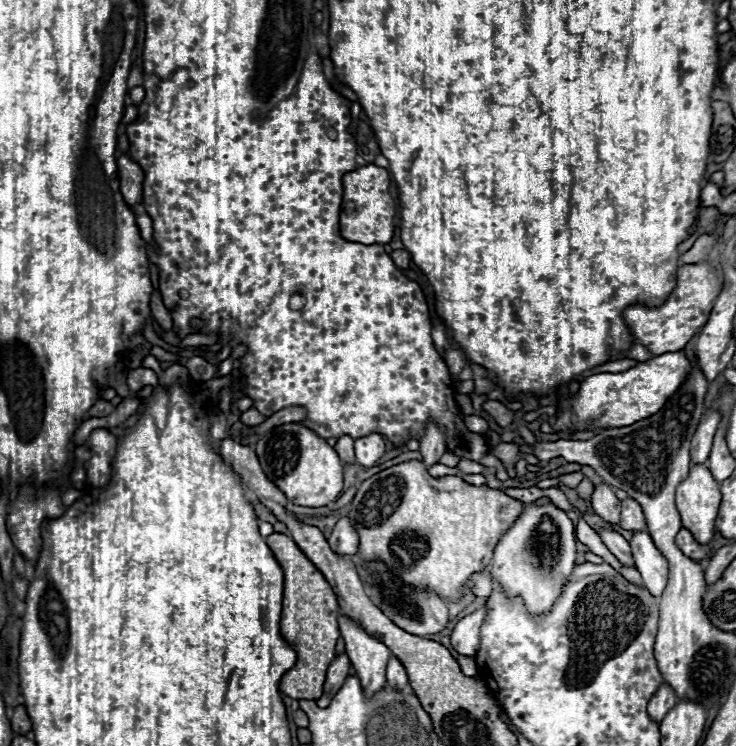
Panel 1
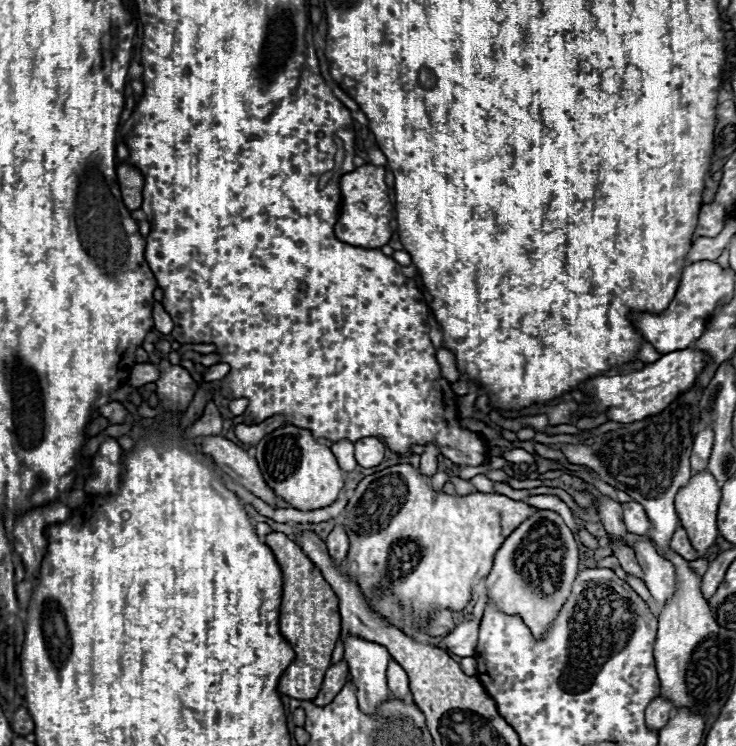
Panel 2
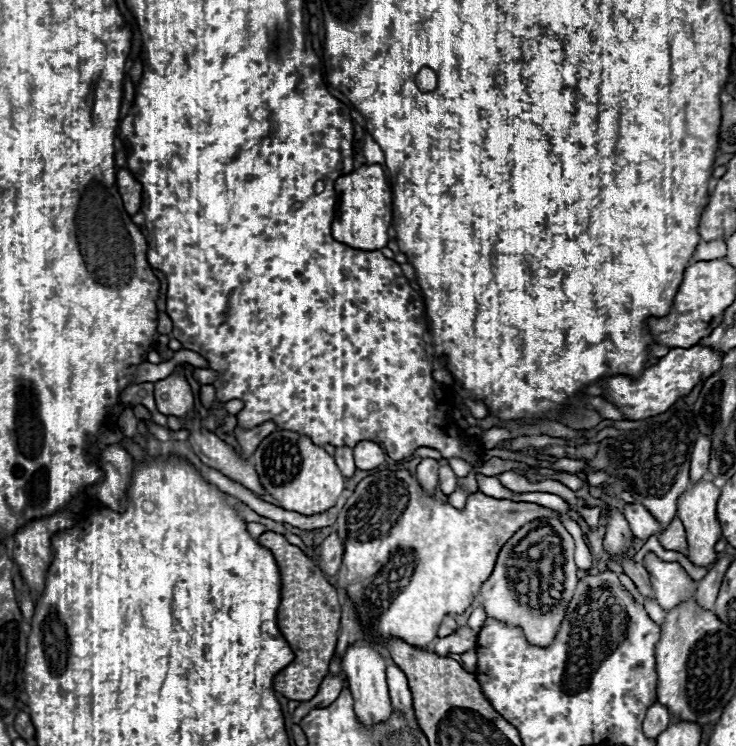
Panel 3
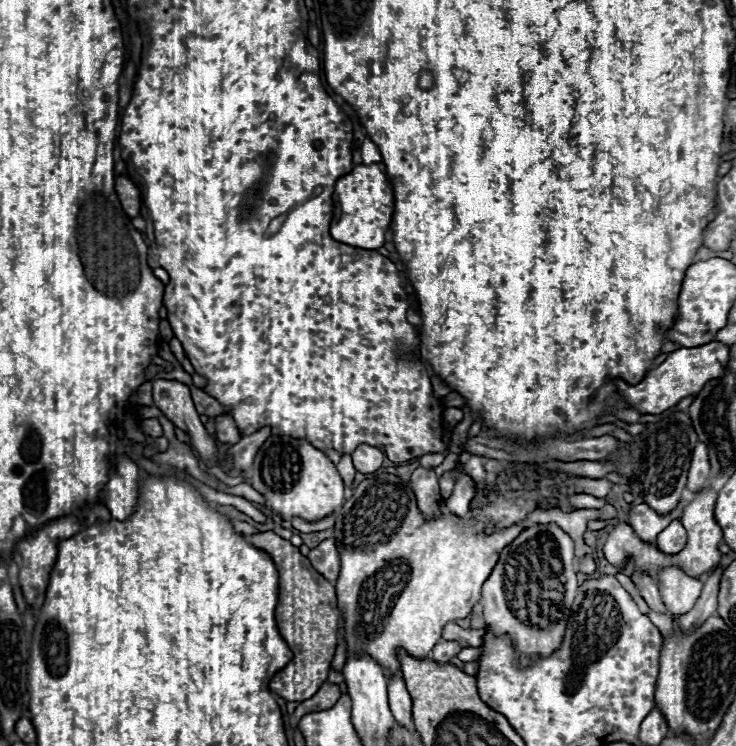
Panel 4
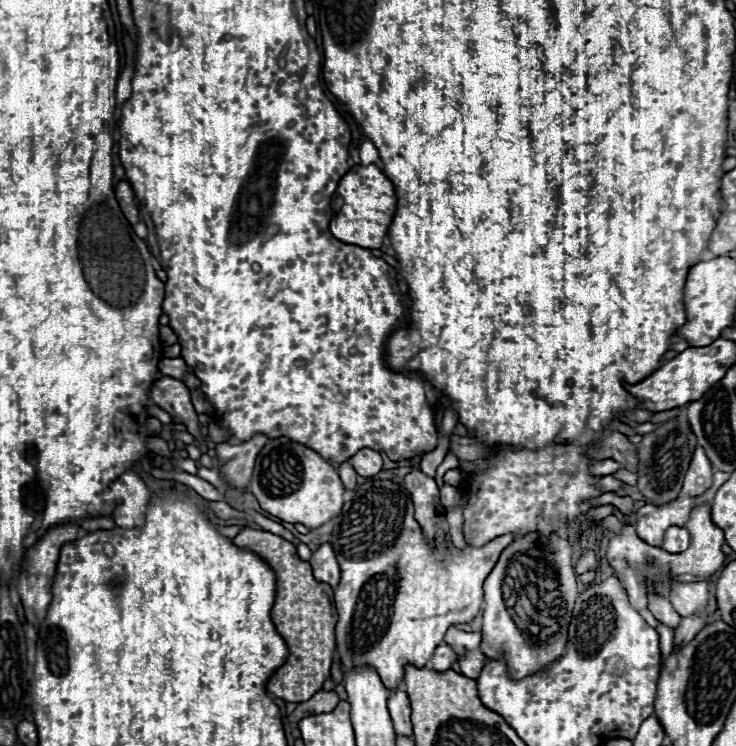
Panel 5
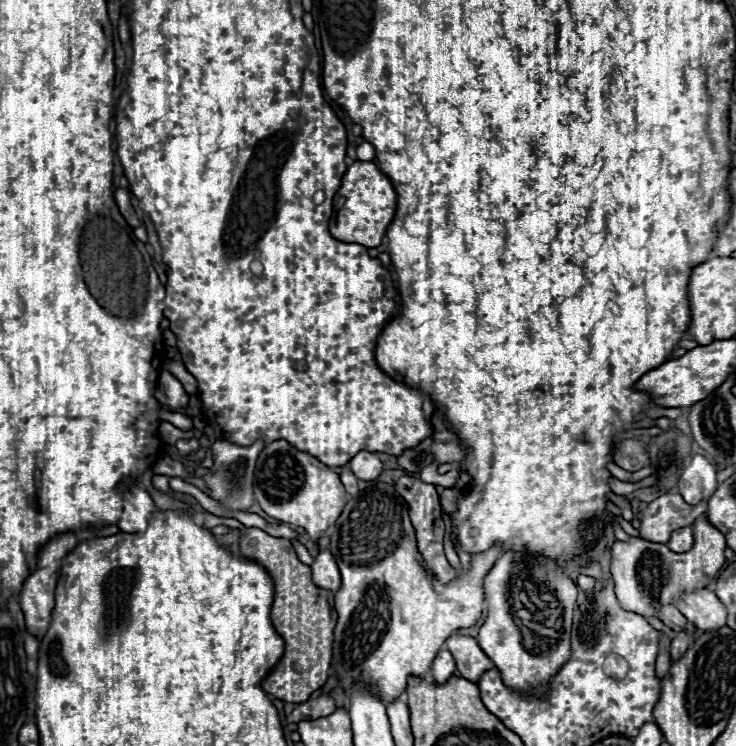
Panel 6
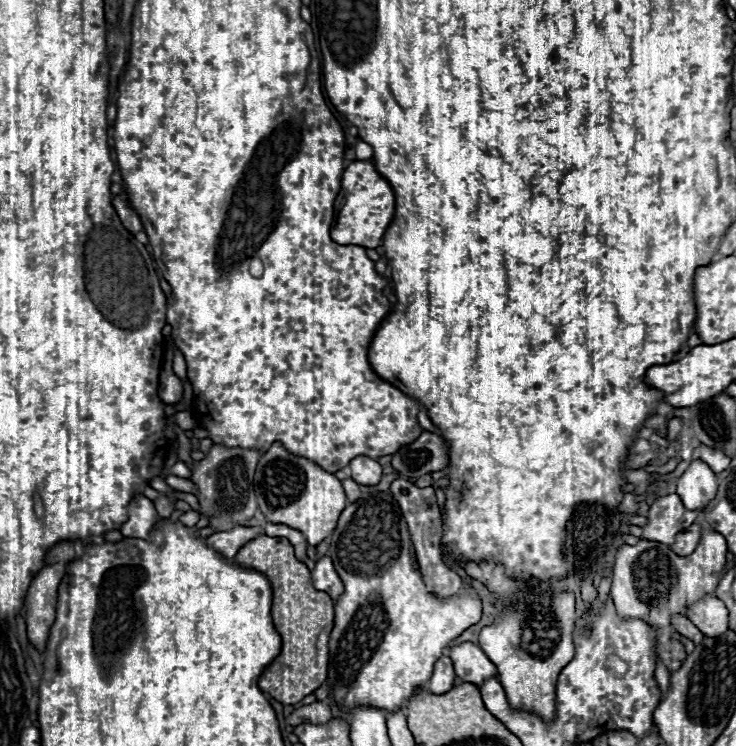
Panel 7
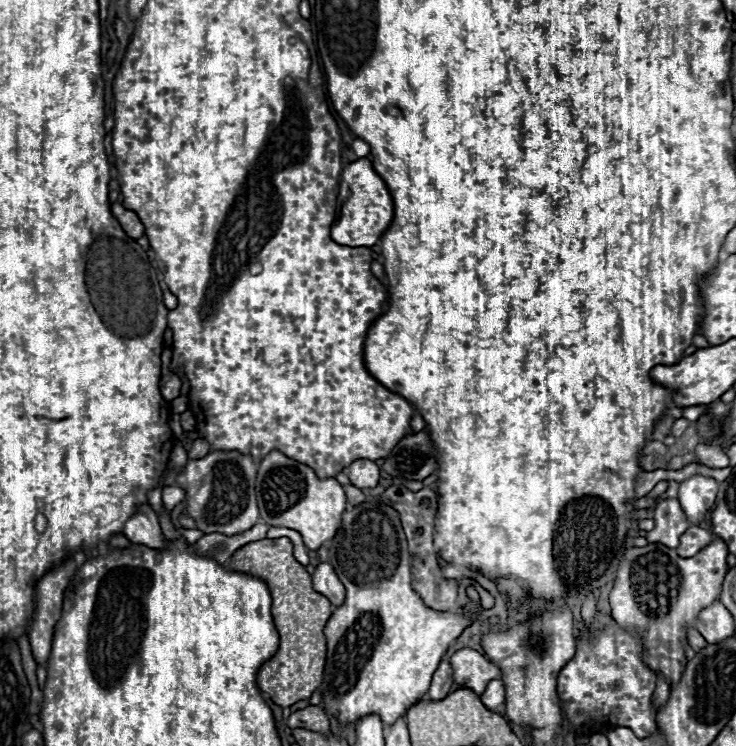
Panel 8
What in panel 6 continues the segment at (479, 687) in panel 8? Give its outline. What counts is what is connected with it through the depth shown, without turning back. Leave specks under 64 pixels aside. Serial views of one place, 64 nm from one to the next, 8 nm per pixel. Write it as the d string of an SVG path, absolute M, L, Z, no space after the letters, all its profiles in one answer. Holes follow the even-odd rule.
M454 632L448 636L444 648L454 654L458 674L470 682L478 682L480 676L494 666L472 636L460 636L458 632Z

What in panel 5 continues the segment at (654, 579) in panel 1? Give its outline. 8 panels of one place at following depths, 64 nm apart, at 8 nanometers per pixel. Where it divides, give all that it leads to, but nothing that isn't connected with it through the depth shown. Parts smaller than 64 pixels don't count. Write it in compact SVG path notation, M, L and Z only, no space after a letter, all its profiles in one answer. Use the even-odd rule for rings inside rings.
M670 582L668 600L680 616L690 616L706 606L708 582Z

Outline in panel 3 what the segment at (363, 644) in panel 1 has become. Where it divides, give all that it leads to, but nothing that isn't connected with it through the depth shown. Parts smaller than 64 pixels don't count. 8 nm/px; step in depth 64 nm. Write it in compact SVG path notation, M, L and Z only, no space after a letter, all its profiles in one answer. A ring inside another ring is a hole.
M350 644L344 652L342 670L348 676L348 688L352 690L352 696L354 696L354 712L356 712L358 720L366 726L386 720L392 712L388 686L386 686L386 666L388 666L386 656L382 656L382 652L374 646Z

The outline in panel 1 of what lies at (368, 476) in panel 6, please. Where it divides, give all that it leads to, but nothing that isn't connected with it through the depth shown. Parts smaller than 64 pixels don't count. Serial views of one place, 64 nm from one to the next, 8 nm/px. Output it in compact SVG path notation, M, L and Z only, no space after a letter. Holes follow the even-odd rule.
M372 432L372 434L366 434L366 436L354 440L354 452L356 452L358 464L372 466L386 452L386 442L384 442L382 434Z

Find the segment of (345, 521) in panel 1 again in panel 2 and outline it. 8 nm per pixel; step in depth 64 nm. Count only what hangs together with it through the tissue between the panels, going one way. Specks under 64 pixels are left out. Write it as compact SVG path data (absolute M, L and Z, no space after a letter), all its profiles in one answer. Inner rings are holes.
M338 524L330 536L326 538L326 546L328 546L328 552L330 556L334 558L334 562L342 562L346 556L348 556L348 550L350 550L350 540L348 540L348 534L344 530L342 524Z

